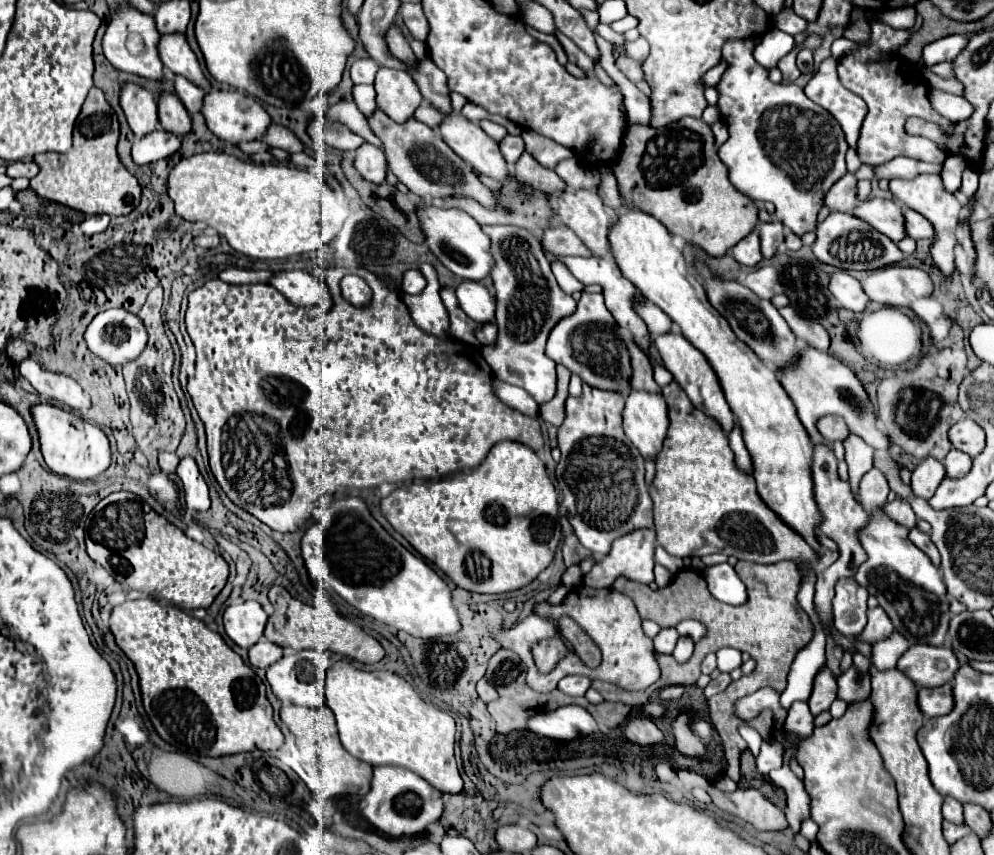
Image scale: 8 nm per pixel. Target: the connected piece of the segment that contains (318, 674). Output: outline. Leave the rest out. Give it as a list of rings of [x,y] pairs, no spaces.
[[[298,651],[294,655],[284,655],[278,663],[270,665],[266,671],[266,679],[270,689],[280,701],[290,701],[294,705],[304,705],[304,707],[320,707],[324,705],[324,673],[330,665],[328,653],[320,651]]]

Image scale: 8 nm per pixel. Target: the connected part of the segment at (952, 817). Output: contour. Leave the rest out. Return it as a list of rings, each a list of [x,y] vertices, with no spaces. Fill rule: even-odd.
[[[944,797],[942,815],[944,815],[946,821],[962,823],[962,821],[964,821],[964,817],[962,817],[962,803],[958,803],[954,797]]]

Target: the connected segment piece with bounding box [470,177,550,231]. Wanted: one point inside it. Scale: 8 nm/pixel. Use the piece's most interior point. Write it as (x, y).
(530, 209)

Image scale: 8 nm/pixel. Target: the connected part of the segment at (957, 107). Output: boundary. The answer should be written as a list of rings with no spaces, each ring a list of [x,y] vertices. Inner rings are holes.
[[[930,87],[930,103],[938,113],[942,113],[942,117],[946,117],[952,123],[964,121],[972,115],[972,105],[962,95],[938,91],[934,87]]]

